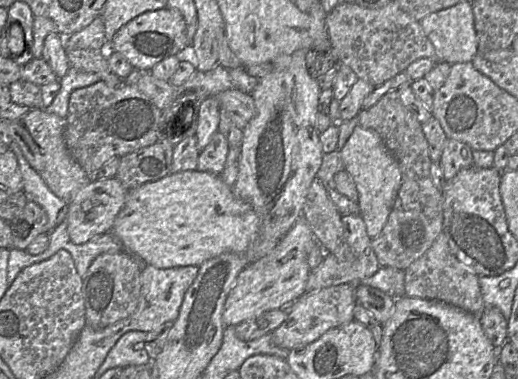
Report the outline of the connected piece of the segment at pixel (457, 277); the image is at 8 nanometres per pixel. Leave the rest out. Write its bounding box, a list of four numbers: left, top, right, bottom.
[404,231,485,319]

